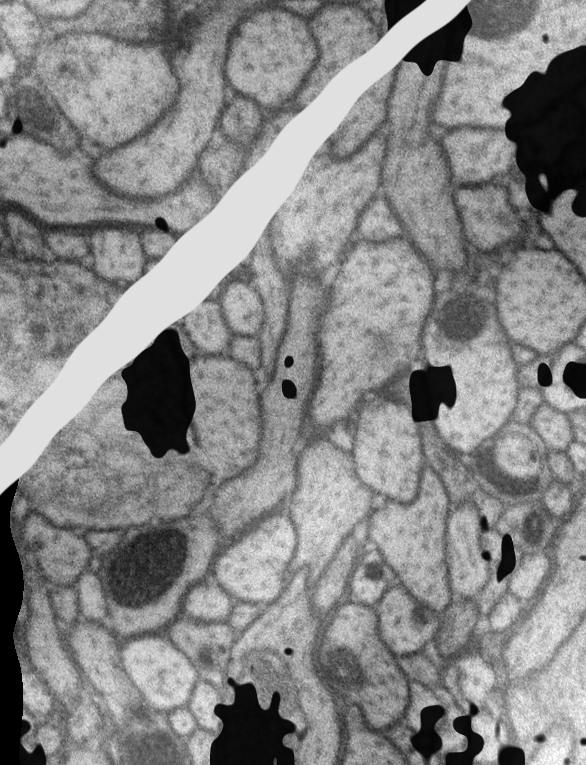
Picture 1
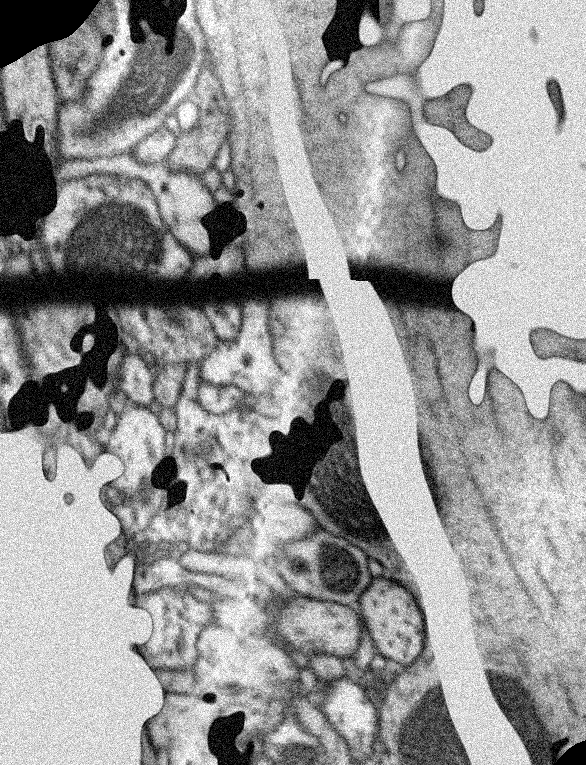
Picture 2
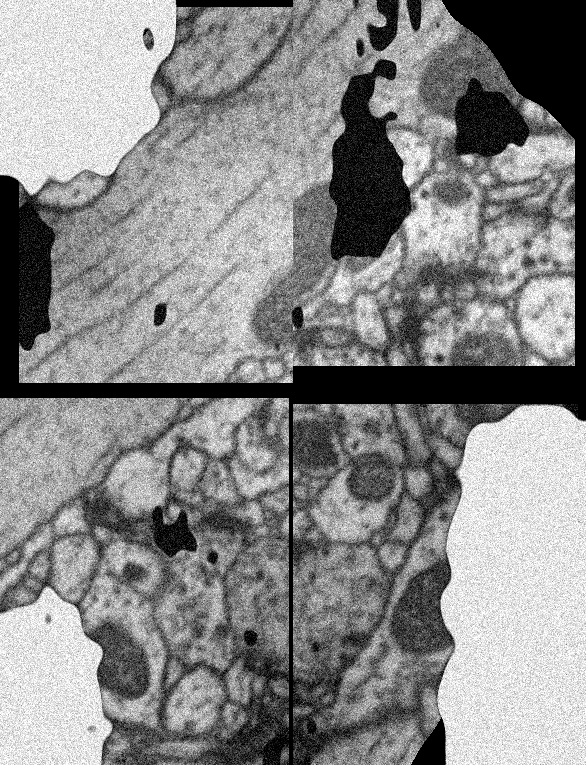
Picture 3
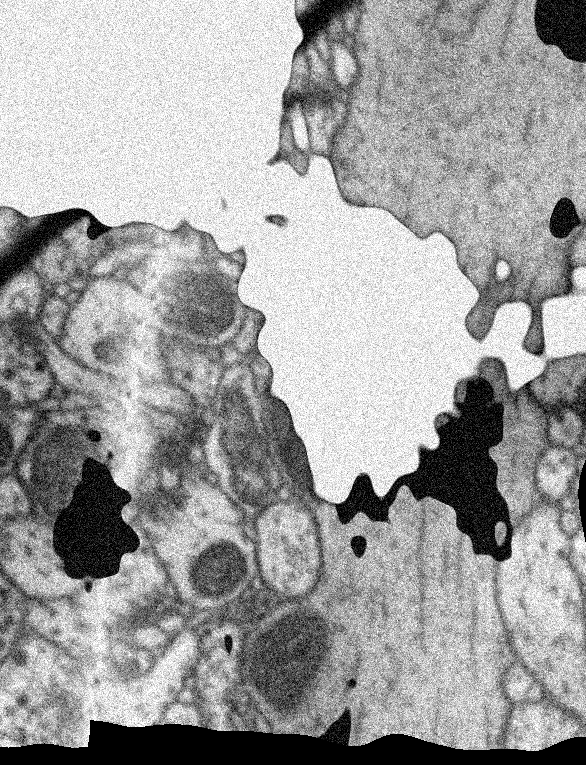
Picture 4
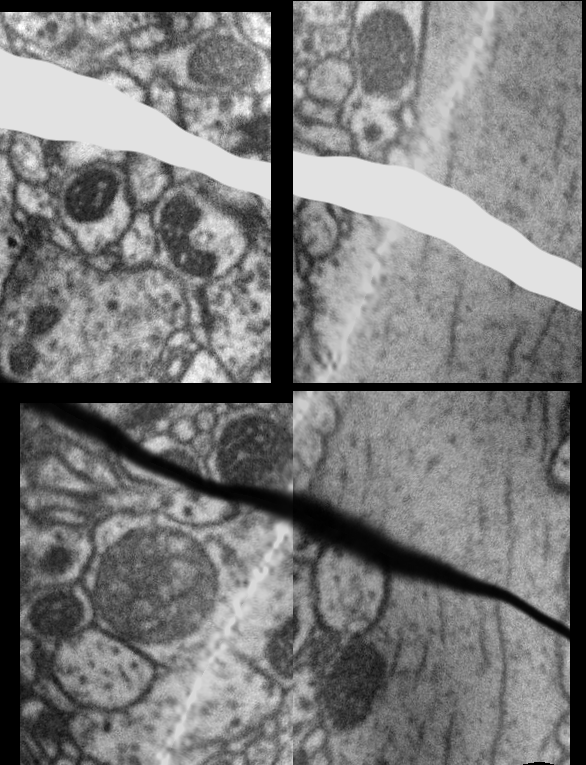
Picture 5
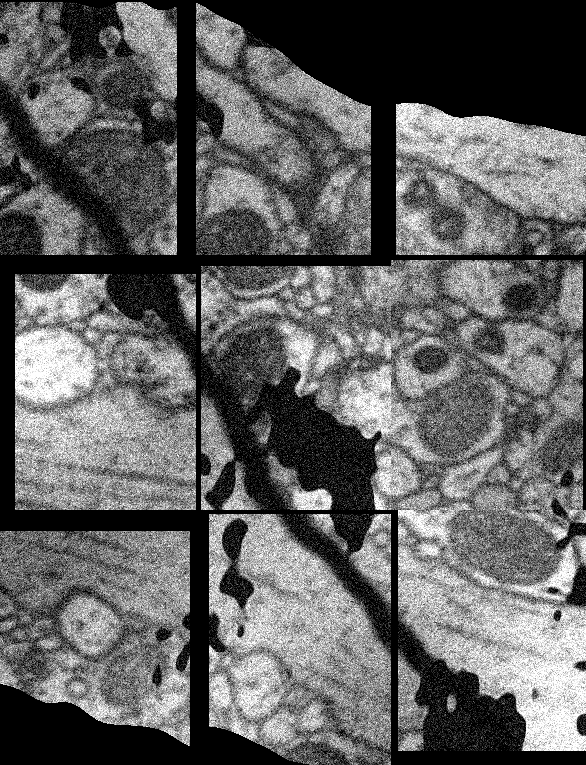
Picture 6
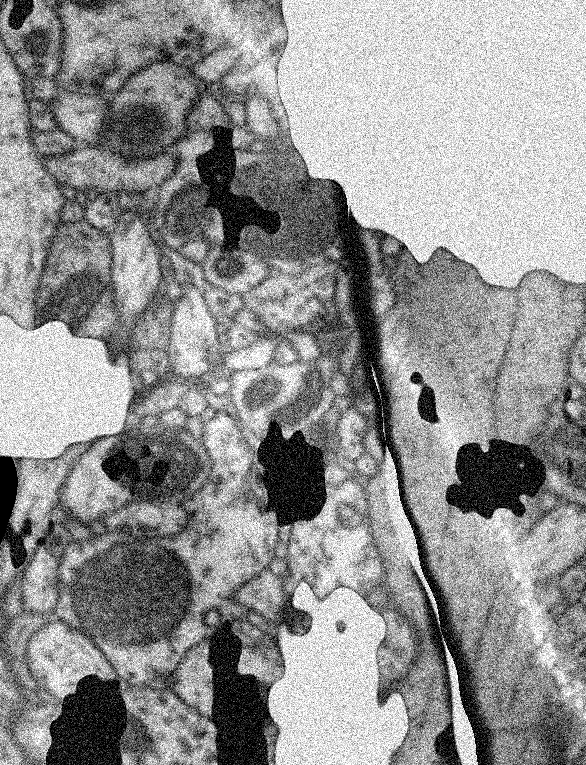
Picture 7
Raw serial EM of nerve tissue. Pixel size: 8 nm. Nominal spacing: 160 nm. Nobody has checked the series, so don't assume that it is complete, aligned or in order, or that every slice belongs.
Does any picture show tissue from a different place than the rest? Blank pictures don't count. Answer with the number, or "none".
1

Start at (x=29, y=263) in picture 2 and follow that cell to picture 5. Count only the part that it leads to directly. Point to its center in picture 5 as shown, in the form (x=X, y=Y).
(x=93, y=198)

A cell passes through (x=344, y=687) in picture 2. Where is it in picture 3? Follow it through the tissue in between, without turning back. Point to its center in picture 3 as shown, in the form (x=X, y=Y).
(x=517, y=159)

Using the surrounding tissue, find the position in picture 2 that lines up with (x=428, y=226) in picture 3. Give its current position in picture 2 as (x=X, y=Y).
(x=330, y=619)

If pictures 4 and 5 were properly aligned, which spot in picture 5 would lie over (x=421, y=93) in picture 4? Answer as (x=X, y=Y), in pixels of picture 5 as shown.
(x=460, y=133)

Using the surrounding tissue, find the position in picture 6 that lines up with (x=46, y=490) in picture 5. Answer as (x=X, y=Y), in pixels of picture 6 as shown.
(x=240, y=99)

